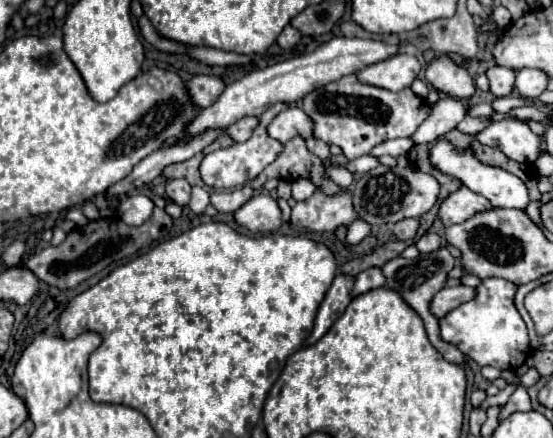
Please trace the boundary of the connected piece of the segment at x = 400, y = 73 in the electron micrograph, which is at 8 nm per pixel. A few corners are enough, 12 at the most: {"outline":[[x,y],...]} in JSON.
{"outline":[[397,53],[361,69],[359,81],[401,91],[421,65]]}

